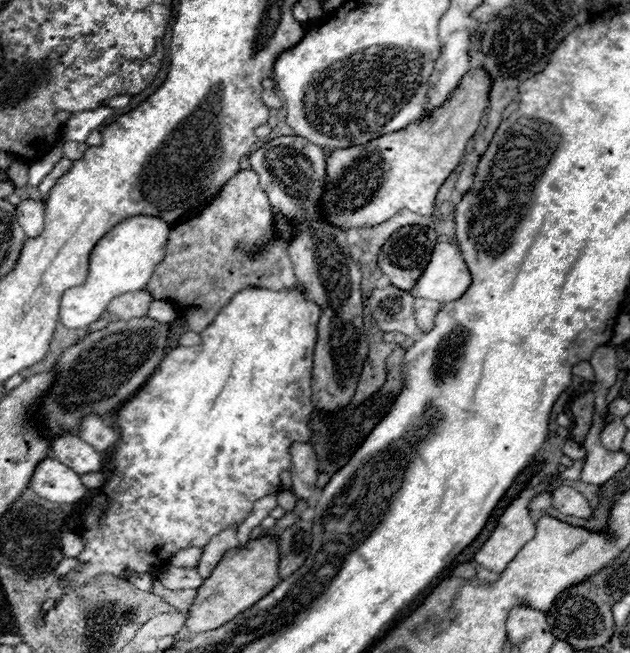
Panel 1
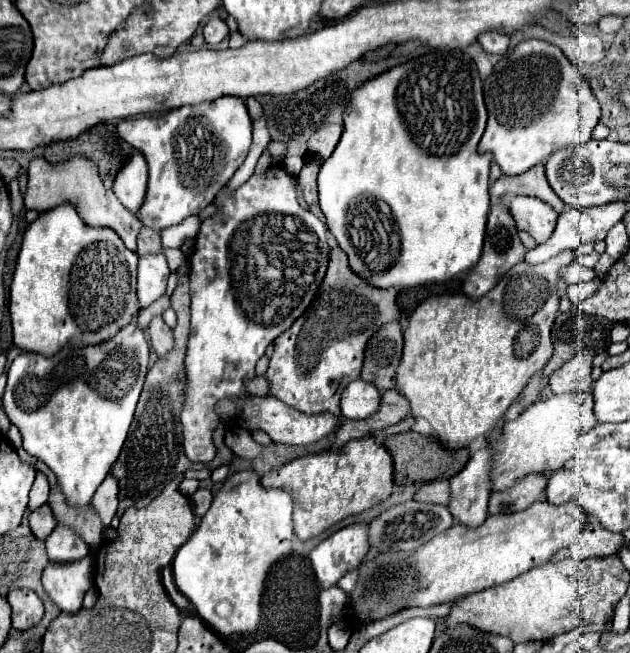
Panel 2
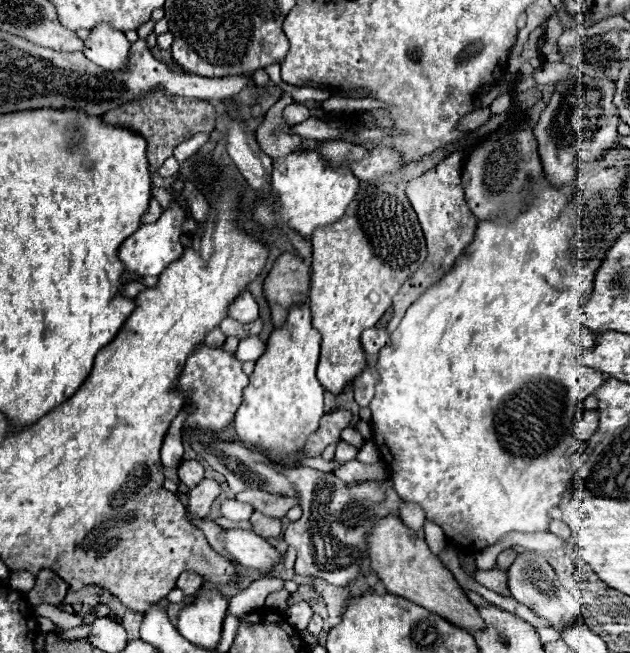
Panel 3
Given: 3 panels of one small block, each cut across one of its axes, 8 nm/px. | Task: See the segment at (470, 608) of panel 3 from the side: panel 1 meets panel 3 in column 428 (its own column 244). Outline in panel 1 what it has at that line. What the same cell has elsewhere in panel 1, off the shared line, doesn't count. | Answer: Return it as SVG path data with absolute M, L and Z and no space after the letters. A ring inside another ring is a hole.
M260 538L252 540L246 550L230 550L224 554L224 558L214 568L212 576L204 580L204 584L198 588L196 598L188 610L186 628L192 634L214 630L232 618L236 618L240 612L254 606L258 600L262 600L274 586L280 582L278 576L278 544L276 540Z

